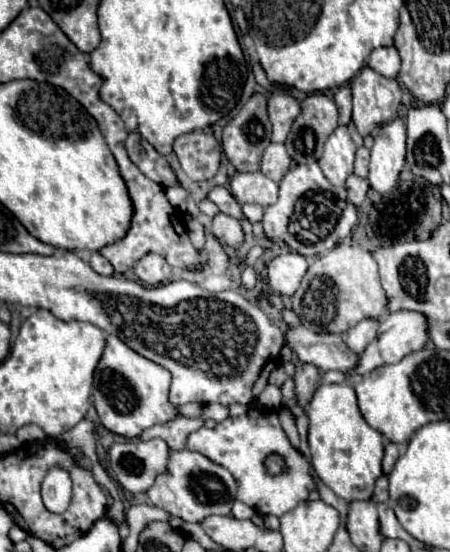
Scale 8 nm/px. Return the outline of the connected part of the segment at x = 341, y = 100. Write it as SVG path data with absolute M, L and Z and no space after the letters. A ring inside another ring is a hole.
M342 85L336 91L334 101L336 101L338 111L340 111L340 125L348 125L350 119L352 119L352 95L350 95L350 87Z

